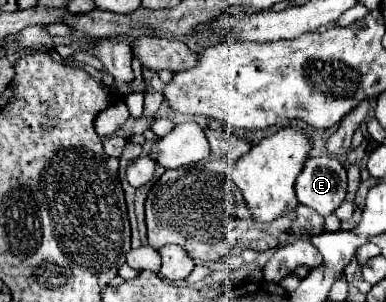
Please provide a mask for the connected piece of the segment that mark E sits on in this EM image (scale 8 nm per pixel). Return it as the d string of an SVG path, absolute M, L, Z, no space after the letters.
M309 157L297 177L295 191L299 203L313 207L321 217L327 217L345 199L347 171L335 157Z

